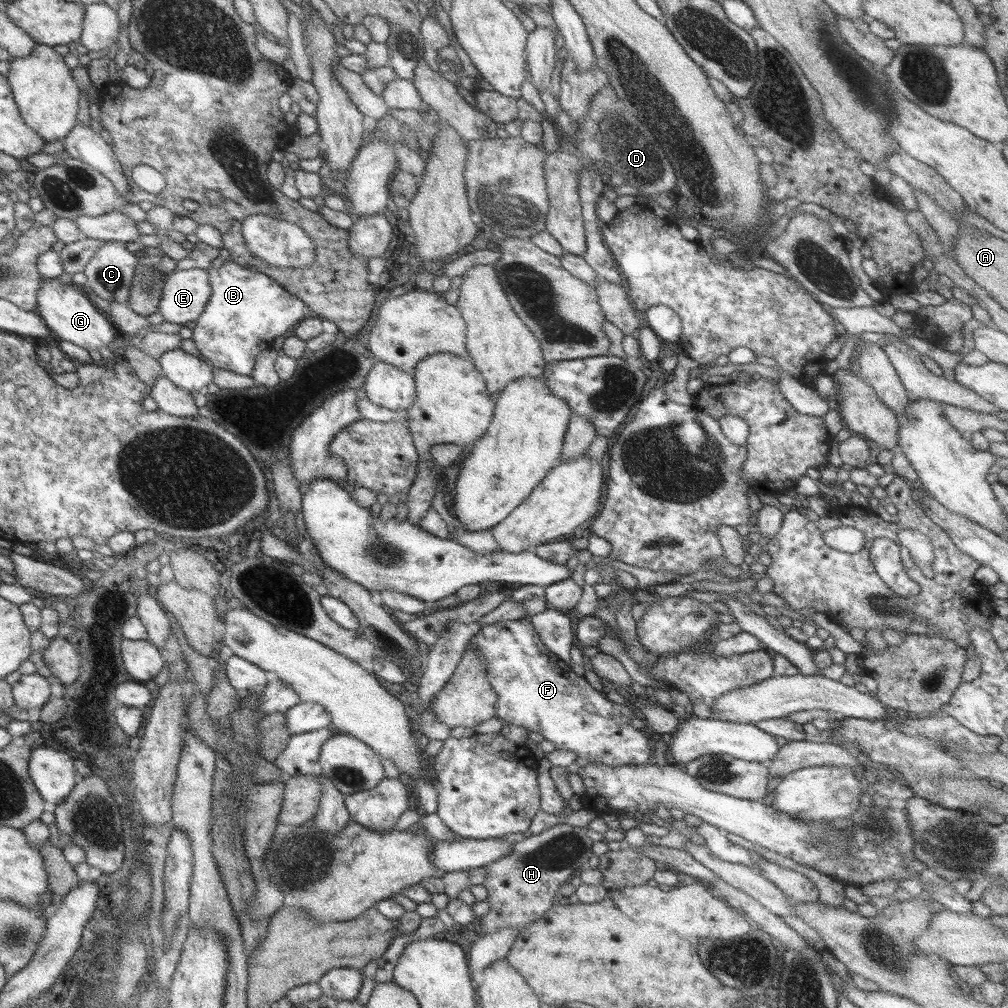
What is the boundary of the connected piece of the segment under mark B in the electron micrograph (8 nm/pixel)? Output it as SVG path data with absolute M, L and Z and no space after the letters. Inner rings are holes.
M226 261L220 268L207 268L212 292L202 314L192 329L192 340L200 358L213 368L240 375L252 373L256 355L273 348L278 336L304 320L309 308L281 284L262 271Z

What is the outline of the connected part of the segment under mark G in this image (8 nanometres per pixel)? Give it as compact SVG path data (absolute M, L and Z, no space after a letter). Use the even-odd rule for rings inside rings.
M44 279L42 287L36 293L36 308L34 310L51 332L60 339L76 344L80 348L99 350L109 346L116 336L116 327L110 318L96 307L96 304L80 289L79 286L63 285L60 279Z

